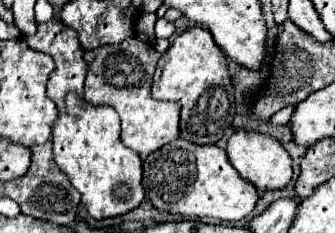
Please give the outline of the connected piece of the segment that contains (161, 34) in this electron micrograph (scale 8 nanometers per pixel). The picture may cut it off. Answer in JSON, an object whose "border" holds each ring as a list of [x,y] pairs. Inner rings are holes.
{"border":[[[158,18],[154,30],[156,30],[156,38],[170,38],[174,34],[174,24],[166,22],[164,18]]]}

